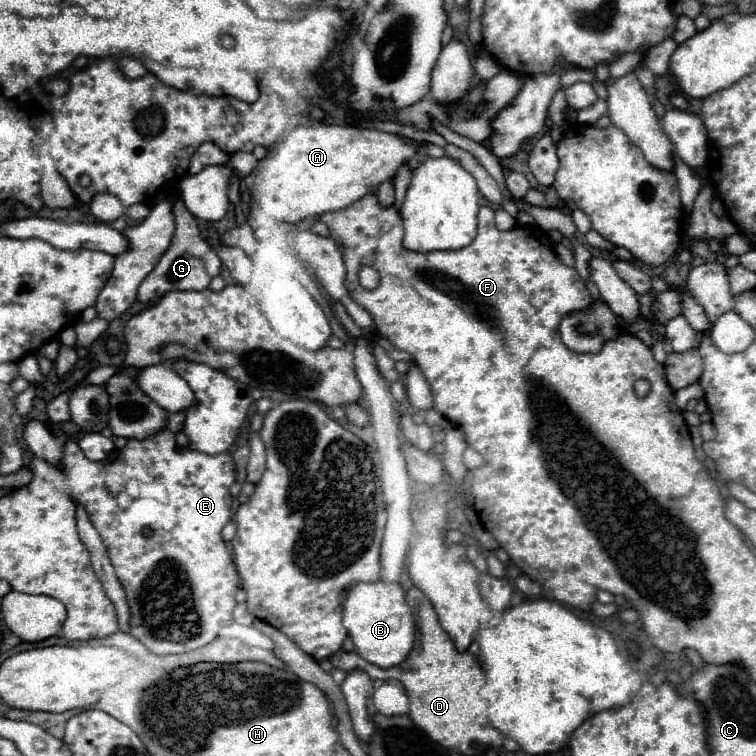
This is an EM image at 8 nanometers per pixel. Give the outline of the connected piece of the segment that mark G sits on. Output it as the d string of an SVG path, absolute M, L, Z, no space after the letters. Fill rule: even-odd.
M177 201L173 207L173 213L175 213L175 223L177 223L175 233L173 233L173 241L171 241L169 249L163 253L157 267L143 279L143 283L139 287L139 301L141 303L151 303L153 299L163 297L171 289L173 291L189 291L189 289L203 291L205 287L209 287L209 281L221 273L221 259L201 239L199 229L197 229L197 219L189 213L185 203ZM205 271L207 271L207 285L205 285Z

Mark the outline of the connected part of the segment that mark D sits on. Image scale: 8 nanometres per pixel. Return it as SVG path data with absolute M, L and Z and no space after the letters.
M411 587L405 599L413 607L419 637L413 651L401 665L391 669L379 669L361 659L357 653L347 653L343 649L331 657L331 663L347 673L359 667L367 671L371 679L389 677L401 681L409 695L409 717L413 719L413 723L417 723L417 727L421 727L435 743L443 745L445 749L455 749L459 753L471 755L473 749L479 747L499 747L505 737L495 727L479 723L479 717L487 717L487 703L479 697L479 689L485 683L485 673L477 657L473 657L469 651L459 653L455 649L451 637L439 625L435 609L419 589Z

